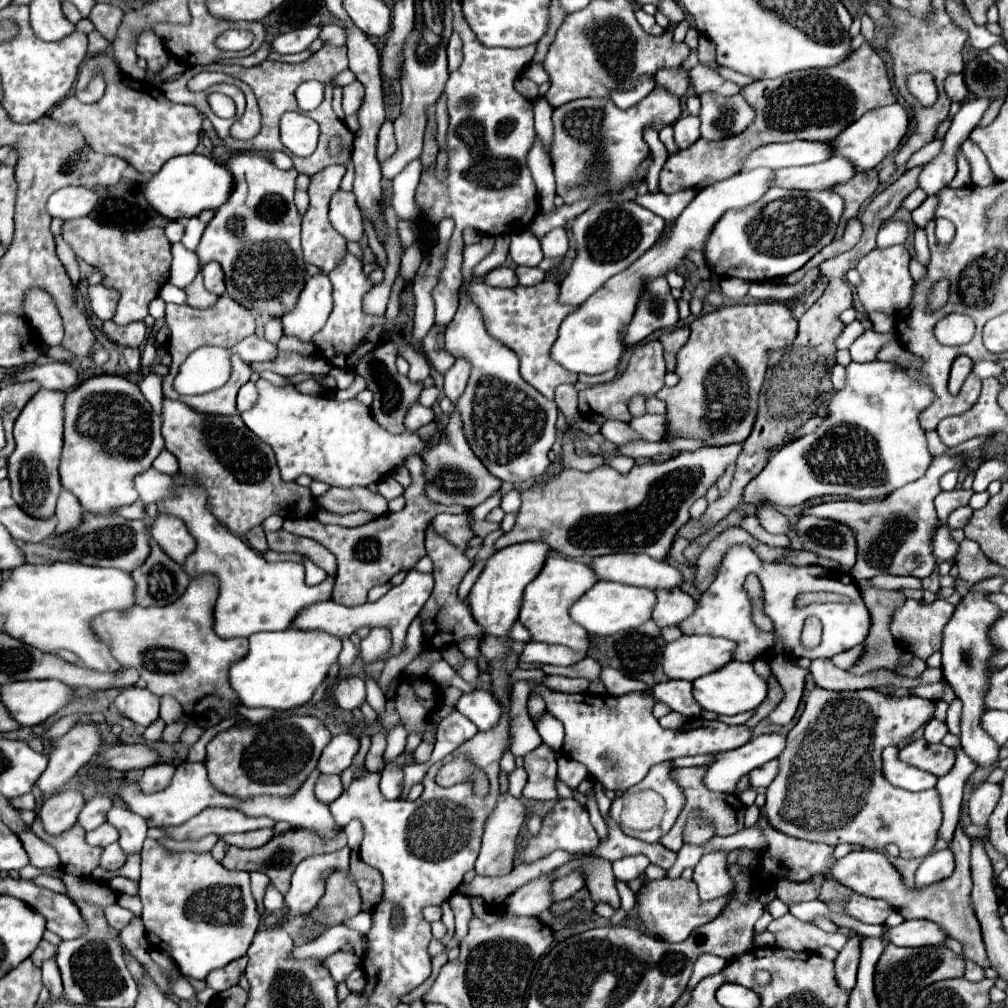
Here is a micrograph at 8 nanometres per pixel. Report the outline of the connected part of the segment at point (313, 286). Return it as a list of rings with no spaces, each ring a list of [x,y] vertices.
[[[327,273],[309,277],[295,309],[283,315],[283,333],[295,335],[301,341],[311,341],[311,337],[325,325],[331,307],[331,281]]]

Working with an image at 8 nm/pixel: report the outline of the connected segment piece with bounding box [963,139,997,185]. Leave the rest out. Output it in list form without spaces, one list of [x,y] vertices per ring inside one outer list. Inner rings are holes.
[[[967,139],[963,143],[963,153],[965,153],[965,157],[969,159],[969,165],[971,165],[971,181],[973,181],[973,185],[991,185],[991,183],[997,181],[995,175],[989,169],[987,157],[983,155],[983,151],[971,139]]]

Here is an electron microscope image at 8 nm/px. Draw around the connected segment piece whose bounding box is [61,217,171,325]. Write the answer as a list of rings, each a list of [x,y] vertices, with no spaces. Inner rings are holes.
[[[81,217],[65,221],[63,239],[71,245],[73,253],[97,267],[103,273],[101,285],[115,287],[121,295],[117,303],[117,313],[113,321],[117,325],[127,325],[133,321],[143,321],[147,317],[149,303],[157,297],[161,285],[169,279],[171,269],[171,243],[161,227],[139,229],[139,231],[119,231],[107,225],[99,225],[91,217]]]

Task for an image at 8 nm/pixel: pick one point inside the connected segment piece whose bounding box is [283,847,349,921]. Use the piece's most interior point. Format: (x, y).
(308, 885)

